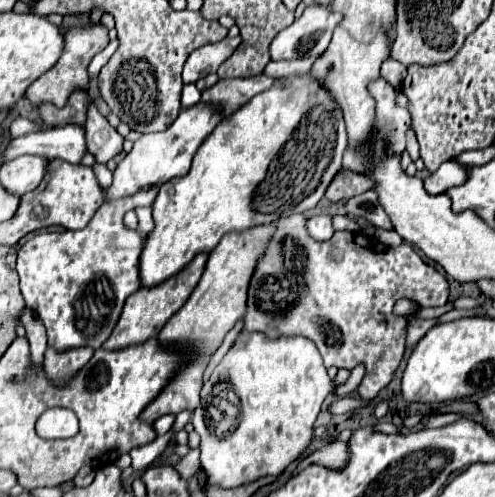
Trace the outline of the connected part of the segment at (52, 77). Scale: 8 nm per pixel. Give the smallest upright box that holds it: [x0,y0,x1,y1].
[26,23,108,109]

